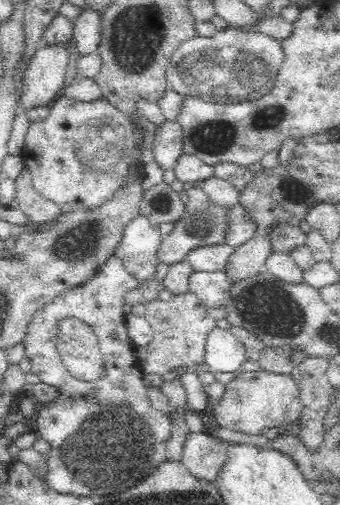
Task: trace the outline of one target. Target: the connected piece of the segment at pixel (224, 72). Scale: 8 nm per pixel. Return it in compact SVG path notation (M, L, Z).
M222 28L212 36L194 36L174 52L166 72L170 88L206 102L255 101L271 93L285 58L284 44L261 32Z

